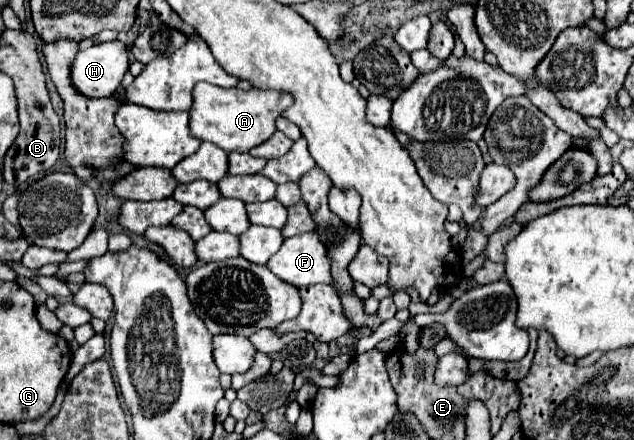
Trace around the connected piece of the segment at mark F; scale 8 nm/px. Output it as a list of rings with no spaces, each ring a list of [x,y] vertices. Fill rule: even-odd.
[[[313,231],[285,239],[281,249],[267,261],[267,267],[275,277],[295,287],[331,283],[327,247]]]

